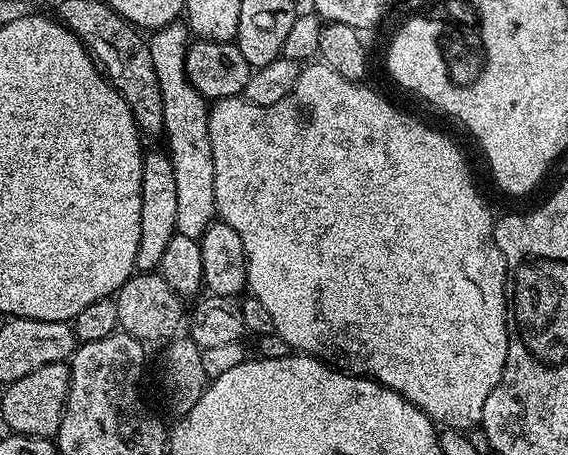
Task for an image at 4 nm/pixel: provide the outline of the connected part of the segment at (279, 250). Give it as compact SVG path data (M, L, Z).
M309 63L297 74L297 84L279 103L270 105L256 105L246 101L244 96L239 97L219 97L210 104L209 107L209 134L211 135L211 155L215 159L215 203L217 204L217 216L225 221L235 231L239 231L239 239L243 239L243 251L247 255L247 286L248 292L259 303L263 303L264 309L271 315L273 332L280 335L293 351L301 355L316 357L338 369L343 373L354 377L362 377L370 381L377 381L387 388L393 389L403 399L410 401L419 411L423 411L438 426L446 430L471 431L476 430L481 423L483 415L483 403L487 403L487 395L491 395L493 388L499 383L503 375L503 367L507 363L507 347L509 346L509 332L505 322L505 256L499 251L499 247L493 238L493 226L495 224L495 213L489 210L487 202L481 198L481 193L477 190L477 185L473 182L473 173L469 170L469 165L465 162L465 157L461 154L461 149L449 137L444 137L437 129L432 129L429 125L424 125L421 121L416 121L409 113L404 113L401 109L396 109L385 97L380 97L373 89L368 89L368 84L343 79L339 71L335 71L324 63Z

